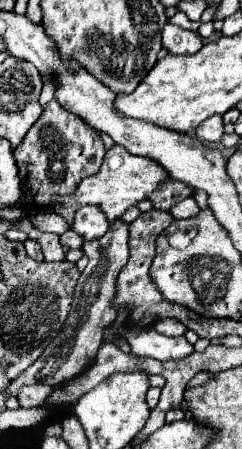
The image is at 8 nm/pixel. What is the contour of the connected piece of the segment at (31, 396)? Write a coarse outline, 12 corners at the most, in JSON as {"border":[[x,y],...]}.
{"border":[[45,384],[23,386],[17,394],[21,408],[41,406],[51,388]]}

